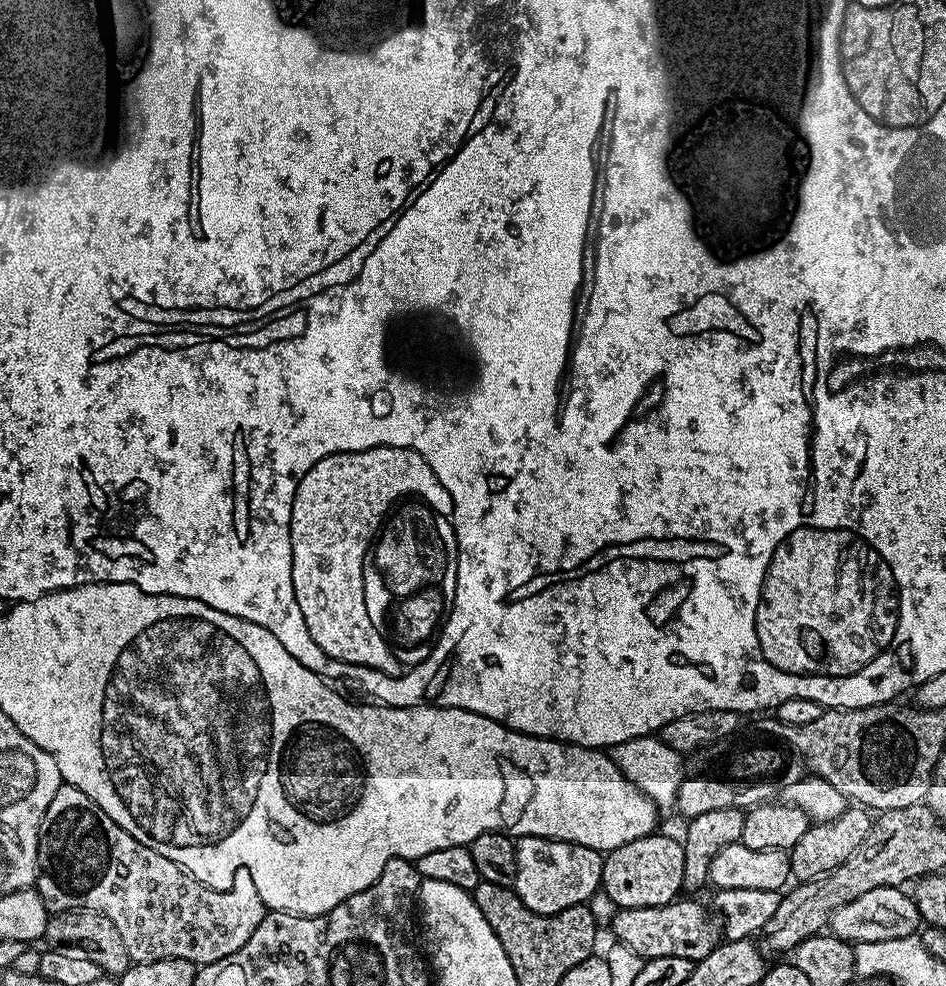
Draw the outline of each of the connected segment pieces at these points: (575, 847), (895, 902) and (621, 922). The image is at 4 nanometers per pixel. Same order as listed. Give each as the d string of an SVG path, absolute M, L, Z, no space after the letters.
M521 836L516 840L516 883L514 891L530 910L543 916L557 916L570 906L588 904L592 896L601 891L604 856L586 844L571 844L565 840L551 840L541 836Z
M903 887L869 890L862 894L862 898L854 898L854 902L838 906L830 921L831 935L840 940L847 940L853 946L879 946L886 940L901 942L906 936L915 937L921 931L922 921L918 914L918 906L913 902L911 895L904 891Z
M677 898L670 904L649 908L622 908L610 923L610 930L619 943L630 946L634 954L653 960L659 956L686 958L693 962L706 958L721 943L722 928L717 917L696 900Z

